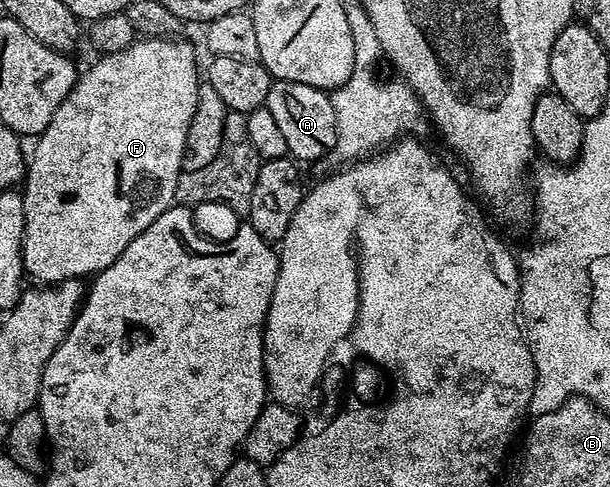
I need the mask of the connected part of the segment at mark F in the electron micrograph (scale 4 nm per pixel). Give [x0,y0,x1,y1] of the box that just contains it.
[23,35,199,287]

